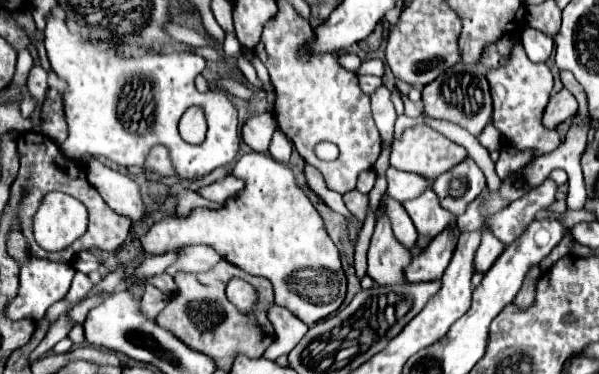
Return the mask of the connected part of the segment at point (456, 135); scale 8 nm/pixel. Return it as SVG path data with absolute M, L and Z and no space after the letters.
M427 117L429 125L446 136L453 142L462 145L468 156L475 160L476 164L483 170L487 187L492 191L498 191L501 186L501 179L495 173L495 163L491 160L489 151L479 144L477 138L467 132L465 129L442 120Z

